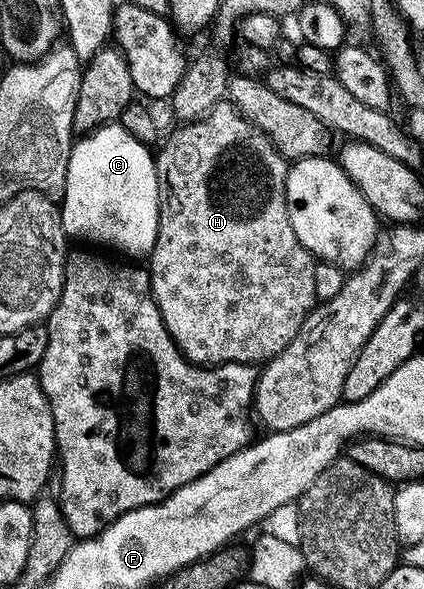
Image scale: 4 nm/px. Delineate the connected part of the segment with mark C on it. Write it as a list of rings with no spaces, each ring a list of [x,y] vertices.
[[[109,123],[108,126],[98,127],[96,130],[91,131],[89,135],[81,136],[73,142],[71,155],[66,173],[65,189],[60,199],[61,221],[62,228],[69,238],[84,239],[102,245],[114,247],[128,255],[129,258],[136,258],[136,255],[142,257],[149,256],[156,245],[156,237],[158,236],[158,168],[156,166],[155,156],[150,155],[151,148],[147,144],[136,141],[134,137],[122,125],[117,123]]]

